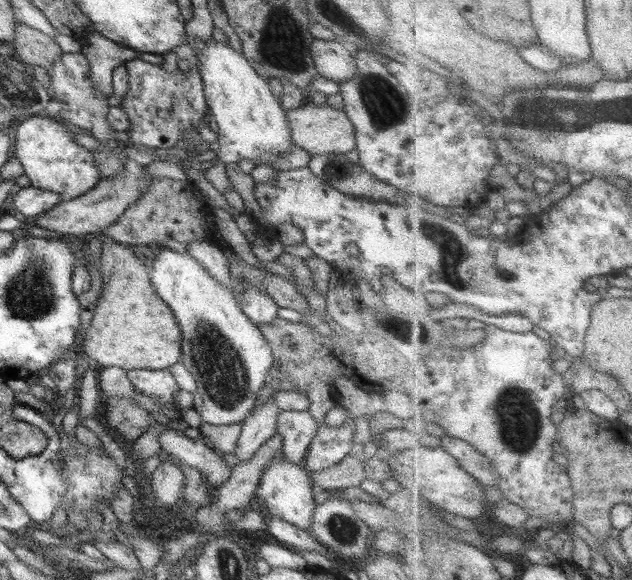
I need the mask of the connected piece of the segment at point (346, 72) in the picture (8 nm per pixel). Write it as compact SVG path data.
M314 39L310 43L310 55L316 66L316 73L332 81L348 81L356 75L353 52L335 40Z

